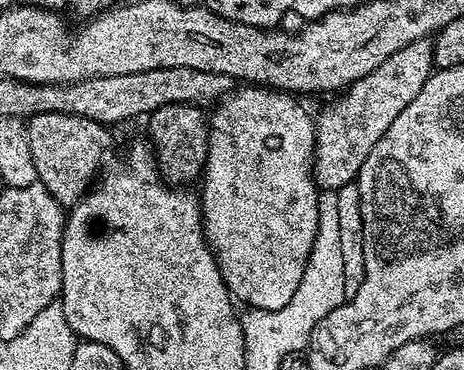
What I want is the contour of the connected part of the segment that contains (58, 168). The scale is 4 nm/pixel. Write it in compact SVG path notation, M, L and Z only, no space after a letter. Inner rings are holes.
M57 112L31 116L27 122L27 131L29 149L33 151L33 164L37 167L38 182L60 206L76 206L100 173L99 161L111 150L112 131L106 125L86 119L85 116Z

